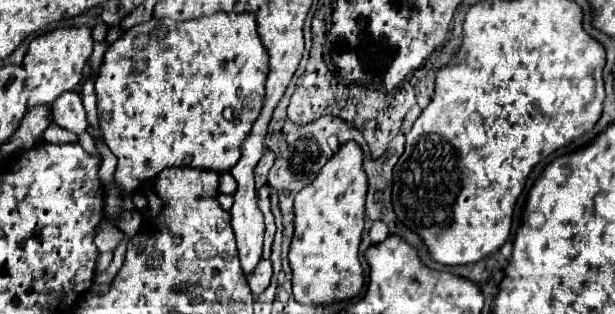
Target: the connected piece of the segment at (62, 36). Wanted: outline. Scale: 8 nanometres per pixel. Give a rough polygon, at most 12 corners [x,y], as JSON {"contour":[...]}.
{"contour":[[92,29],[34,37],[22,63],[30,105],[52,105],[82,81]]}

